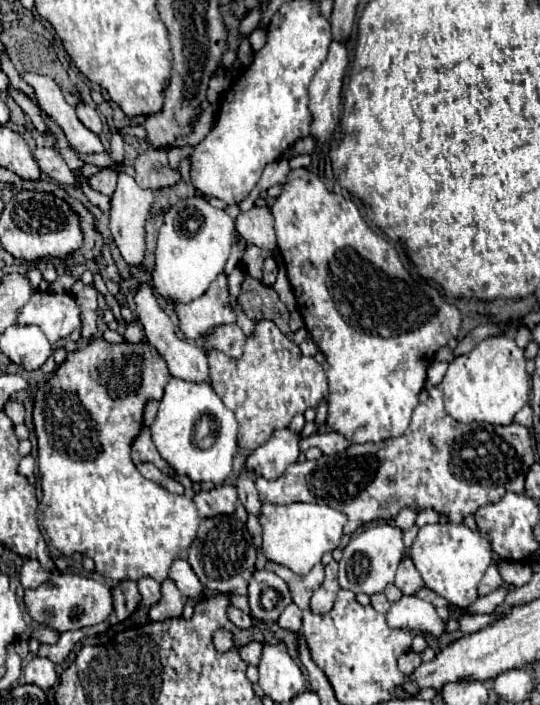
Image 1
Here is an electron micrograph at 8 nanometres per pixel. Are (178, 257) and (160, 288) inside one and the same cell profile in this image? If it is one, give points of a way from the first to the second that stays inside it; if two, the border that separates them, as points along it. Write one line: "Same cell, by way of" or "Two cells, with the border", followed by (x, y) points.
Same cell, by way of (166, 274)

